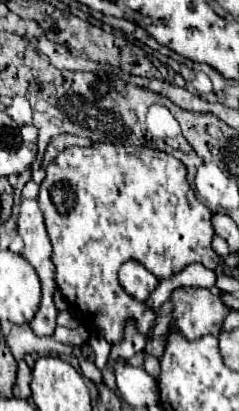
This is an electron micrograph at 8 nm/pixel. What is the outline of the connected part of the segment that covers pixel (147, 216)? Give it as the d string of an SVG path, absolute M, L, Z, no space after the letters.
M111 143L69 147L47 167L47 177L39 191L39 209L43 211L53 245L51 261L63 297L73 313L79 315L81 321L89 321L89 325L99 329L111 345L123 341L127 319L133 319L143 337L151 335L155 323L155 311L147 309L145 302L127 295L117 281L117 271L125 261L141 261L141 265L157 279L169 279L195 261L209 269L215 269L219 263L219 255L211 249L211 239L215 235L211 225L213 213L197 201L195 191L187 181L187 167L165 151L151 147L115 147Z

